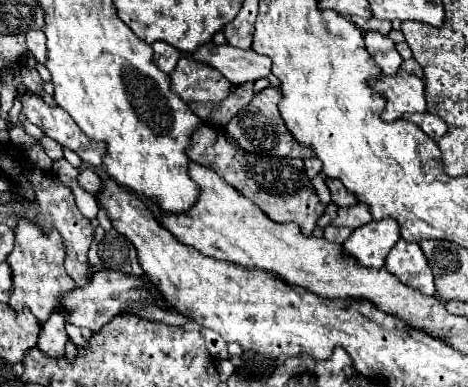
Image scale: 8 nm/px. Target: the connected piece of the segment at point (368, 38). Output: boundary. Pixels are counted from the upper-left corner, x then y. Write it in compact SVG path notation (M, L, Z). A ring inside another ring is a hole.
M367 31L363 39L365 39L365 49L383 69L383 75L395 75L399 71L399 65L403 63L401 55L395 49L395 43L377 31Z

